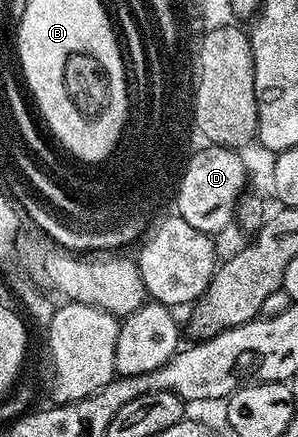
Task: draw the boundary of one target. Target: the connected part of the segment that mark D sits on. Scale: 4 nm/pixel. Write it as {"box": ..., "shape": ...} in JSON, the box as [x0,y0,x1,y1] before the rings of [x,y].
{"box":[175,145,249,233],"shape":[[[204,145],[196,156],[193,154],[187,160],[175,193],[175,214],[194,225],[194,229],[207,233],[222,230],[228,222],[231,224],[236,213],[236,203],[249,186],[248,167],[240,155],[243,154],[239,150],[215,145]]]}

